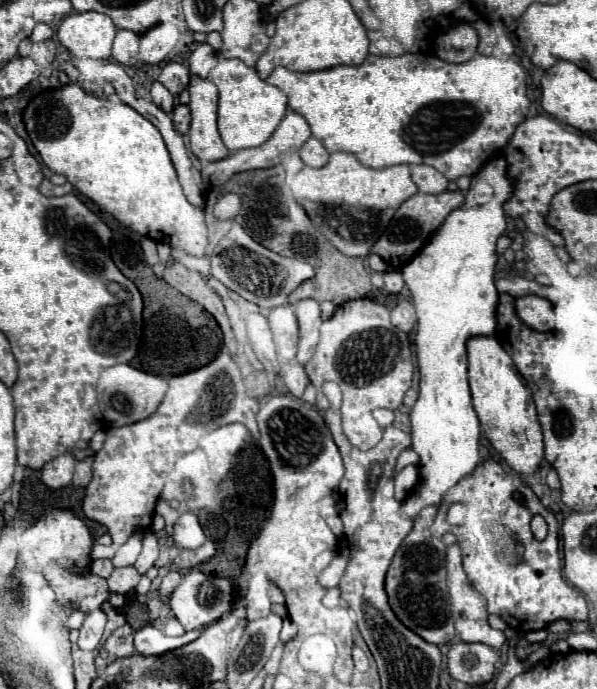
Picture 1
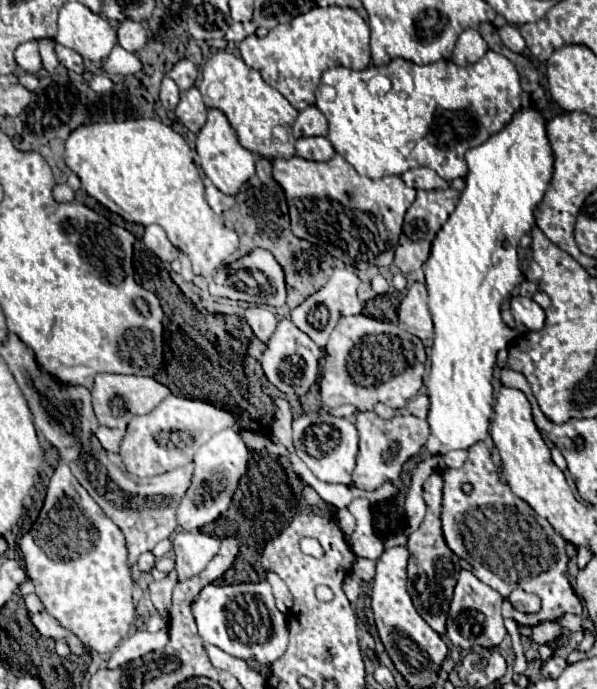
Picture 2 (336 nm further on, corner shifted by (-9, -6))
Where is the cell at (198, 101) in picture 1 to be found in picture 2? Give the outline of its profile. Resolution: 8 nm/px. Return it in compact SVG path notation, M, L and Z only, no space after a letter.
M211 108L207 112L207 122L201 128L201 132L197 134L197 154L201 158L201 168L207 174L207 178L225 194L235 196L239 192L239 188L255 174L255 158L249 150L245 150L239 140L235 130L231 128L231 124L227 122L225 114L217 108Z

